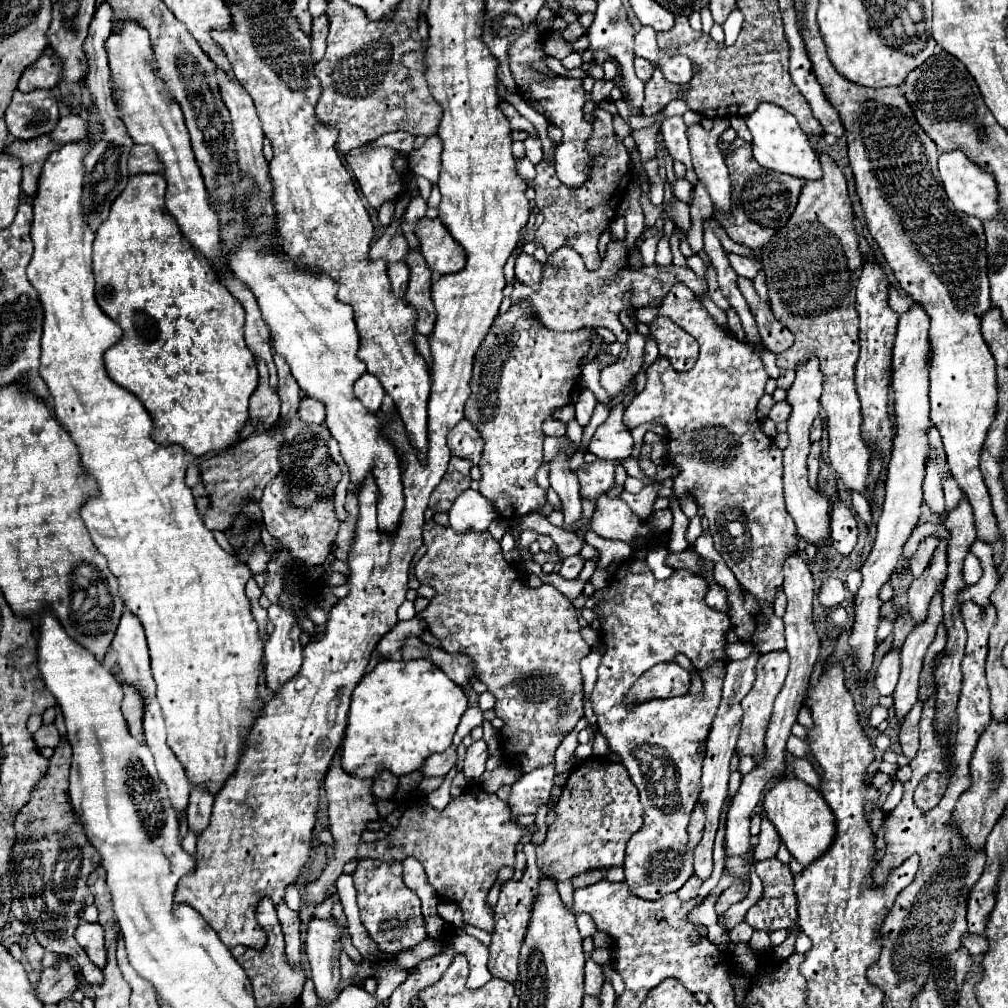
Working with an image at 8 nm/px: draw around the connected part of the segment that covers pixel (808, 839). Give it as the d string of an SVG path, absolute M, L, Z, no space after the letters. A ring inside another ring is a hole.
M781 777L767 793L763 801L763 809L767 819L775 825L781 841L787 845L789 853L807 867L811 861L815 861L833 841L835 835L835 819L829 811L829 805L825 799L821 799L821 793L813 787L809 787L803 779L797 777Z

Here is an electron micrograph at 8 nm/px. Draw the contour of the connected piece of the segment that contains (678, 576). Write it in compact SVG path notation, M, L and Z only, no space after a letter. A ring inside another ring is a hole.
M627 559L617 569L621 571L615 571L601 597L601 639L607 645L607 651L597 669L597 683L591 693L591 705L593 713L597 715L599 731L607 737L611 751L621 757L621 765L627 769L631 781L639 789L643 805L643 827L627 843L627 855L623 865L625 883L633 895L655 901L663 893L677 891L693 873L693 851L687 851L685 829L689 823L689 815L697 803L697 793L701 791L703 759L699 755L699 745L707 739L711 721L721 701L721 685L725 675L723 647L727 643L725 633L731 627L731 621L725 613L709 609L709 605L705 605L703 597L707 593L707 581L699 575L693 575L691 571L677 569L669 579L659 581L653 577L647 563L639 559ZM677 653L687 655L693 667L701 673L705 687L703 697L683 695L665 701L647 701L629 711L623 705L623 695L635 683L635 679L651 669L651 665L657 665L661 661L673 661Z

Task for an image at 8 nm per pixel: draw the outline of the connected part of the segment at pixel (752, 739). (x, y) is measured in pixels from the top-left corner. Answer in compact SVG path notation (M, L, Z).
M771 651L771 653L763 653L757 659L757 667L755 667L755 683L753 689L749 691L749 695L745 695L745 699L741 701L743 707L743 719L741 719L741 733L737 739L737 749L735 753L739 757L743 755L757 755L763 757L765 755L765 729L769 725L769 715L773 711L773 701L779 695L785 675L789 671L789 655L787 651Z

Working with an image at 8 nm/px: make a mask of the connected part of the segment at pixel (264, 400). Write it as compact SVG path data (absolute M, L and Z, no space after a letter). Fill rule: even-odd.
M257 359L259 367L259 385L249 399L249 419L251 423L261 423L265 429L275 425L279 419L279 397L269 387L269 373L265 361Z

